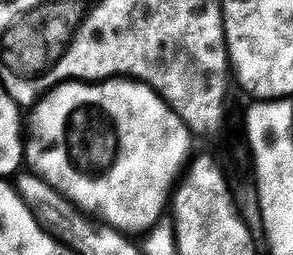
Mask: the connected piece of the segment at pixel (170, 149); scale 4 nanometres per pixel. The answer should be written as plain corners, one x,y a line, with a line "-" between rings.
116,78
91,82
75,100
99,100
99,104
107,104
107,108
119,116
119,124
123,124
123,160
119,160
119,168
115,168
107,180
99,180
99,184
87,188
87,196
91,196
91,204
95,204
94,215
121,232
149,232
168,211
177,181
192,155
193,134
155,89
138,80

